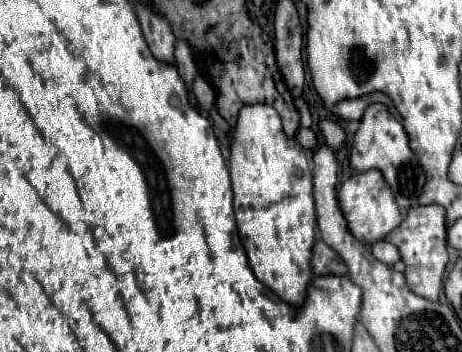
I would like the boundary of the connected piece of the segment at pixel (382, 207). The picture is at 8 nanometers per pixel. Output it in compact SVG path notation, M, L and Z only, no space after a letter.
M379 170L359 172L357 176L353 174L349 180L345 180L339 188L339 206L349 222L349 230L363 244L383 240L391 230L395 230L403 222L401 210L395 202L395 194Z

